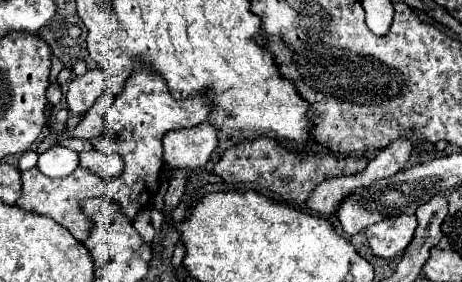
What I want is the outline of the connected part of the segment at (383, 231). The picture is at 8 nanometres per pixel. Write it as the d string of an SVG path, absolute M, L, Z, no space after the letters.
M398 215L366 227L366 237L372 253L382 259L398 257L416 231L416 215Z

